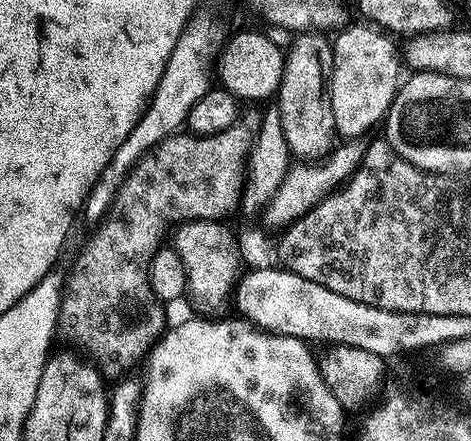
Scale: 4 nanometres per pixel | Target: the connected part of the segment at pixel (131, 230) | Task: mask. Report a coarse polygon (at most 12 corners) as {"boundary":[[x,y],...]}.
{"boundary":[[254,120],[178,133],[129,172],[61,296],[106,372],[166,330],[165,223],[238,202]]}

